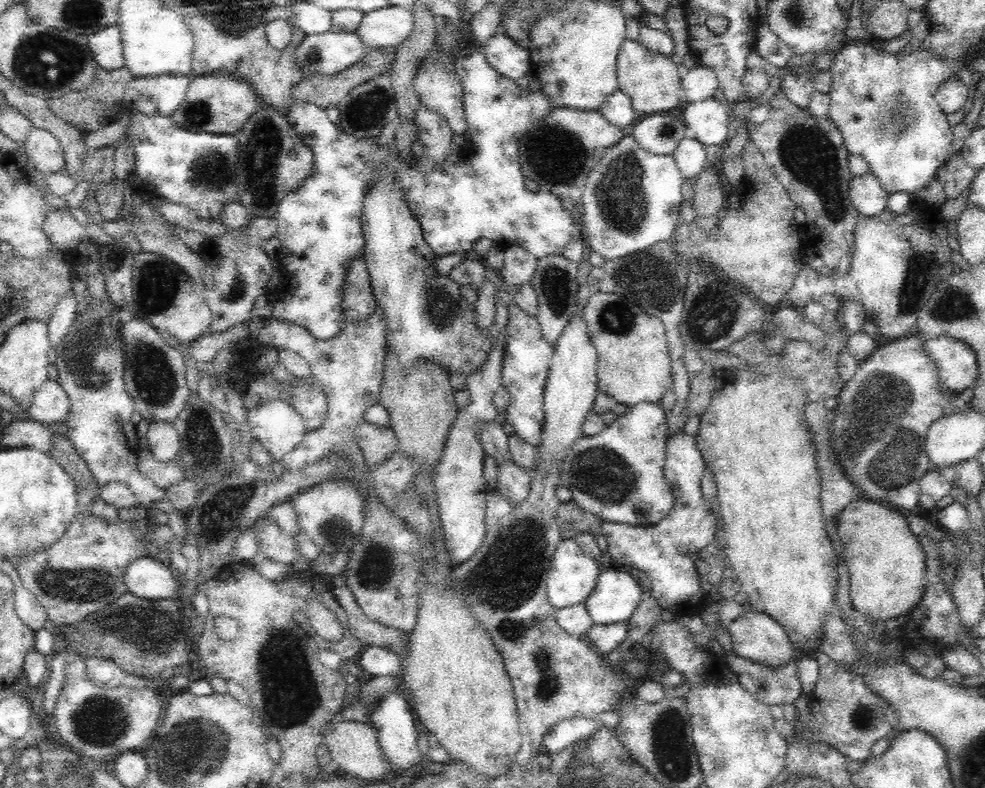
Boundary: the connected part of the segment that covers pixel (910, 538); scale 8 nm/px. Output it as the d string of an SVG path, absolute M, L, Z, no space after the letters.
M852 499L835 516L844 544L842 559L849 576L849 597L855 610L884 621L909 612L922 600L927 587L926 553L908 525L908 513L883 504Z

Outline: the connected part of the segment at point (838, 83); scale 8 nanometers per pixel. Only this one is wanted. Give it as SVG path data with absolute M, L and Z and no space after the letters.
M846 41L842 46L833 53L832 65L830 67L830 73L832 77L832 84L829 90L829 115L832 122L838 128L838 131L842 133L844 146L852 156L861 156L870 167L870 172L876 176L876 179L880 180L884 189L888 191L888 194L893 192L906 192L906 194L914 193L924 186L929 186L935 179L936 171L947 161L947 156L952 153L952 126L948 125L946 119L946 113L940 108L940 105L936 102L935 94L938 87L944 80L948 80L950 77L958 77L958 74L964 74L960 67L958 67L957 60L949 58L947 54L930 54L925 50L918 50L918 52L911 52L907 56L897 56L886 51L880 51L875 47L872 47L865 41Z

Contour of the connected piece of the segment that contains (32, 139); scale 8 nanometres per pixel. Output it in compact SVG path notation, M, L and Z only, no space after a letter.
M33 126L23 146L28 161L42 174L49 175L65 169L64 151L60 141L47 130Z

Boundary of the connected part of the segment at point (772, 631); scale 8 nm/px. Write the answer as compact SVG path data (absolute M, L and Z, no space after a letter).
M742 611L726 628L730 634L733 651L736 655L752 661L766 664L770 667L784 666L794 656L792 641L784 627L772 617L758 611Z

